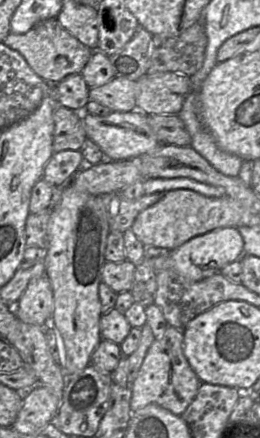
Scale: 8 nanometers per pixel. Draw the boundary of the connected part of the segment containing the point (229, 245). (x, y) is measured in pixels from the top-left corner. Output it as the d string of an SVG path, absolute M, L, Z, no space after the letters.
M223 227L209 233L196 236L180 247L153 258L155 272L172 268L190 282L209 278L234 261L240 261L244 255L244 241L238 228Z

